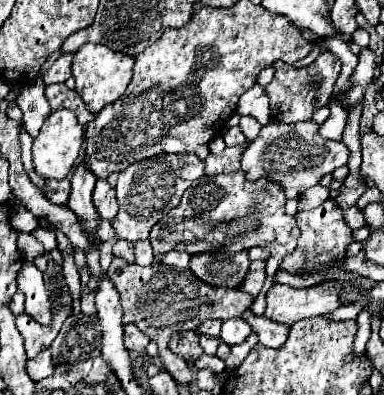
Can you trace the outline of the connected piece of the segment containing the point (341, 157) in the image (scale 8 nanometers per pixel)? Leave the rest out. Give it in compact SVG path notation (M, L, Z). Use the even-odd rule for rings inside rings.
M314 121L306 123L268 123L260 129L260 135L248 143L246 153L242 153L242 165L240 169L246 173L246 179L268 179L272 183L278 183L278 187L284 189L288 199L300 199L312 185L318 185L320 179L326 173L332 173L336 167L342 167L348 161L348 149L342 141L324 141L318 133L318 125Z

